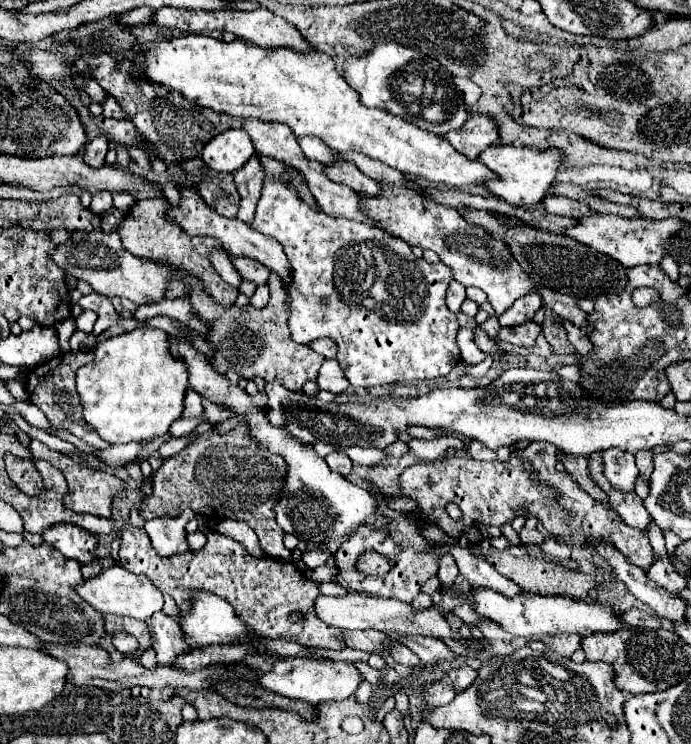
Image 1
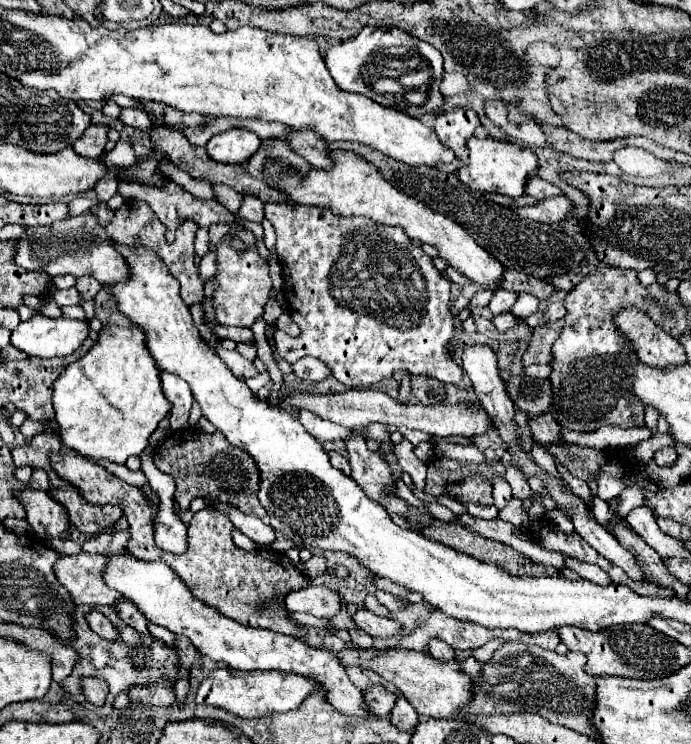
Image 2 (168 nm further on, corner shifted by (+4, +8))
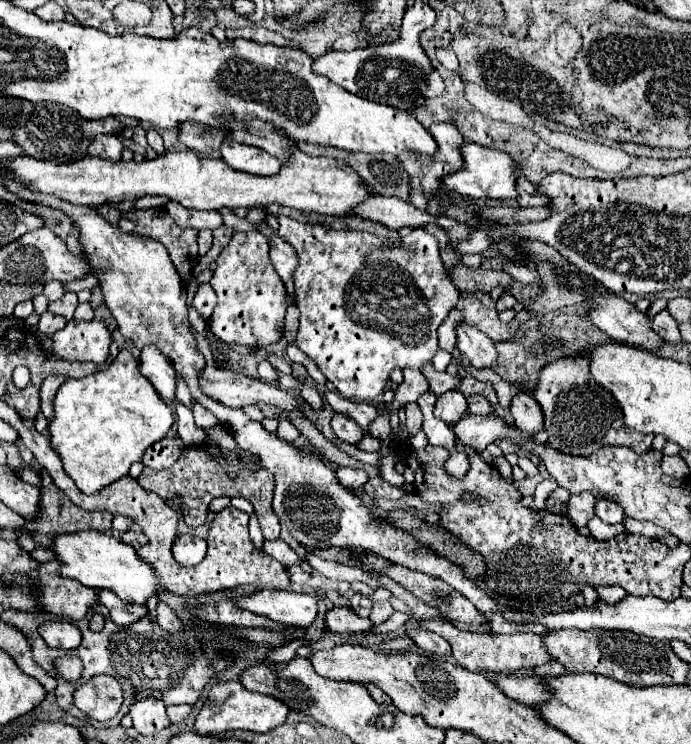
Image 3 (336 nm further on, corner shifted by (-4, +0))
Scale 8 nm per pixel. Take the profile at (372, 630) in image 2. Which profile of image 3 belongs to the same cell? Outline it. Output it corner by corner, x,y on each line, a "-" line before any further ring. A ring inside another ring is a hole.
330,608
330,610
324,614
324,620
326,620
328,630
338,632
338,634
362,632
364,628
372,626
372,622
370,622
368,618
364,620
364,618
356,616
350,608

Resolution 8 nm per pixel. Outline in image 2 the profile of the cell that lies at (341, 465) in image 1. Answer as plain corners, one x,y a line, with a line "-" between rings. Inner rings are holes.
328,452
328,456
330,456
330,464
332,464
334,468
342,470
344,474
350,474
350,464
348,464
348,460
346,460
342,454
338,454
338,452

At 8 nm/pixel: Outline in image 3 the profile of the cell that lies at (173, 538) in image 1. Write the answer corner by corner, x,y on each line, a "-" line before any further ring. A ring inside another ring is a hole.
178,536
172,546
174,560
180,566
196,566
206,556
206,540
196,536

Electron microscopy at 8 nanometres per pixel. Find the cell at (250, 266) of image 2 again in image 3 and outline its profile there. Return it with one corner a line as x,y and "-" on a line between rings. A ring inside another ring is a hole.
236,232
228,246
216,258
216,268
210,278
210,286
218,296
218,304
208,320
210,330
224,344
242,344
242,346
260,346
266,348
282,338
286,302
284,302
284,284
270,262
270,244
268,238
254,232

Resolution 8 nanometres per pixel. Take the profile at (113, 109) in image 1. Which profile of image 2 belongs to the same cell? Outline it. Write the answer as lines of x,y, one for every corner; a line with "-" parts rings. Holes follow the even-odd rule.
122,108
120,110
120,116
118,116
120,122
132,126
132,128
138,128
138,130
148,130
150,128
150,118
146,112
138,110
138,108

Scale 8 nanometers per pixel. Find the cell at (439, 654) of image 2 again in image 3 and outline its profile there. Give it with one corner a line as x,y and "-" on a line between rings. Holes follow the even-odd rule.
412,626
410,630
406,630
406,634
416,642
418,648
422,648
426,652
432,652
432,654
438,654
438,656
450,656
448,642
442,636
438,636
434,632
428,632
420,626

